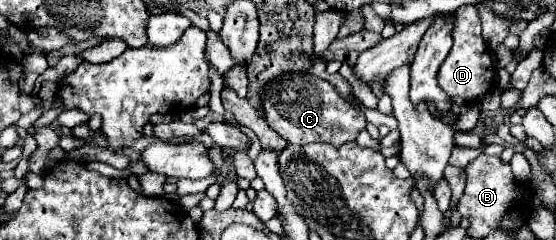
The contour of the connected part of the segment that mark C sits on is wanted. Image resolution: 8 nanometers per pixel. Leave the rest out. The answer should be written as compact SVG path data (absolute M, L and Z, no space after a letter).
M309 72L283 74L277 80L269 82L261 92L261 104L267 114L267 124L287 142L299 146L311 142L331 142L337 146L355 142L367 124L363 112L351 108L333 84Z

